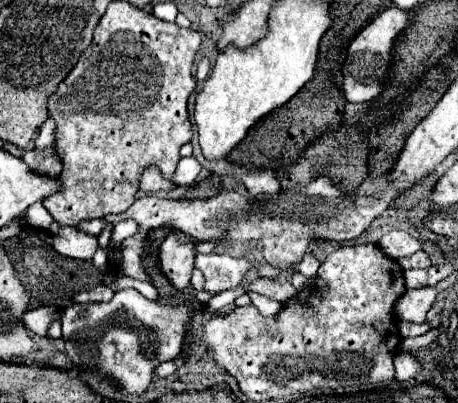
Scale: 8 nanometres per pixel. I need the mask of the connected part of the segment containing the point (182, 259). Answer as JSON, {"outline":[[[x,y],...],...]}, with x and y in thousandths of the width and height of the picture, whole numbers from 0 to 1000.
{"outline":[[[365,586],[347,610],[347,665],[382,720],[404,720],[421,675],[421,605],[391,605],[382,586]]]}

